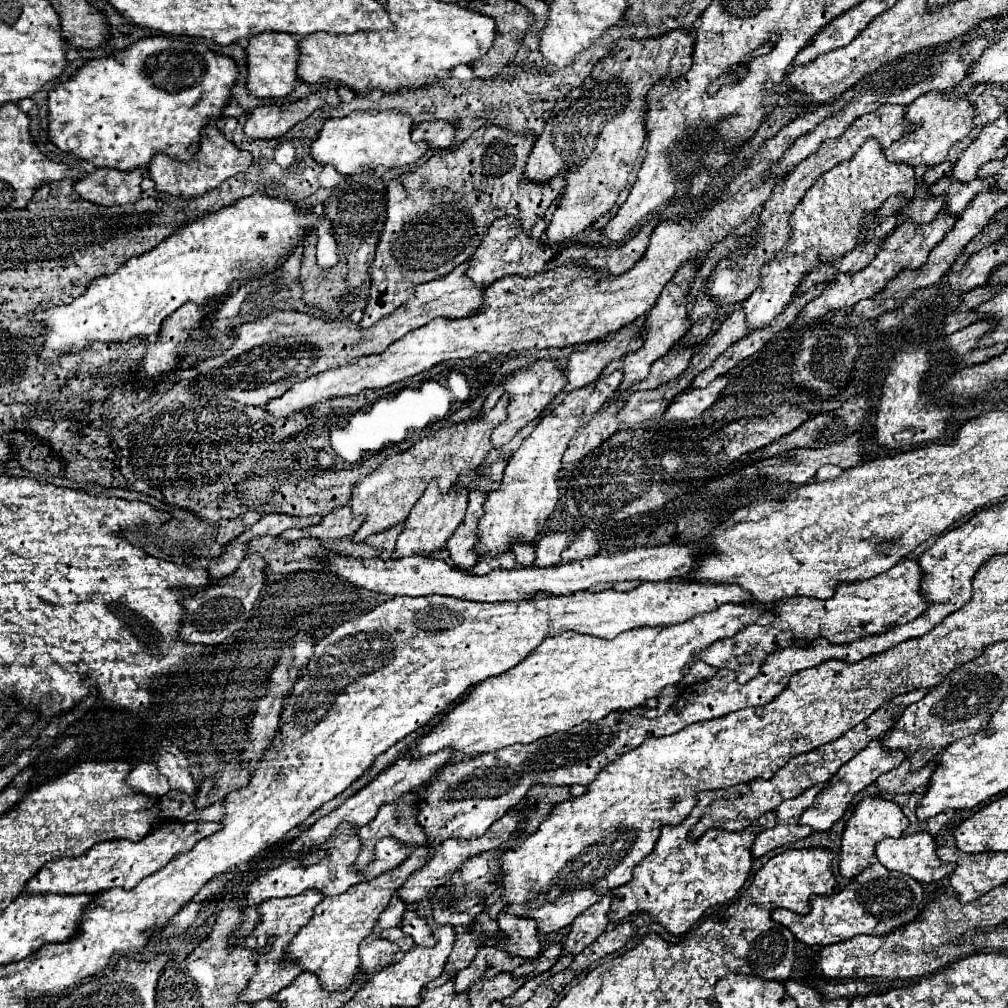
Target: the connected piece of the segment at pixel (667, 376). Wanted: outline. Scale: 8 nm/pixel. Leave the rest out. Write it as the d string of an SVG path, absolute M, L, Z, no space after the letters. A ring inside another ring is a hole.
M676 344L666 356L662 356L658 362L654 362L650 368L650 376L648 376L648 388L654 388L662 382L670 382L676 376L680 376L690 364L694 346L696 344L686 344L686 348L678 348L678 344Z

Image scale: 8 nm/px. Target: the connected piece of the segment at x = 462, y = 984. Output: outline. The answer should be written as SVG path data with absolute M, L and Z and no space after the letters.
M498 942L496 946L482 946L472 960L472 964L466 970L460 970L454 978L454 990L456 992L466 992L474 982L490 976L498 976L502 972L514 972L516 966L520 966L524 960L518 956L510 956L504 952L502 944Z

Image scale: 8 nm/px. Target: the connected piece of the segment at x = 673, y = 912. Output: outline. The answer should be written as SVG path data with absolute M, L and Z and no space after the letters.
M748 784L734 786L728 790L714 790L714 792L700 792L698 804L694 812L678 826L664 826L660 840L654 846L654 852L638 864L634 870L634 876L628 884L618 886L612 890L612 906L608 912L608 918L616 924L624 920L628 914L634 912L646 912L656 922L660 922L668 934L682 936L688 932L702 914L716 904L724 904L736 896L736 892L746 884L750 868L752 868L752 844L754 838L768 828L774 828L776 816L764 814L754 824L744 828L742 832L726 832L712 828L706 832L698 842L688 840L690 828L702 818L706 806L720 798L730 798L734 792L748 790Z

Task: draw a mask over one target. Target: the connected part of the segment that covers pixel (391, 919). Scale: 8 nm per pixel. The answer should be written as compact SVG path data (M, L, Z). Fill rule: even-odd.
M392 896L386 912L382 912L382 916L378 918L378 924L376 924L374 932L382 932L384 929L398 926L404 910L406 910L406 904L402 900L398 900L398 896Z

